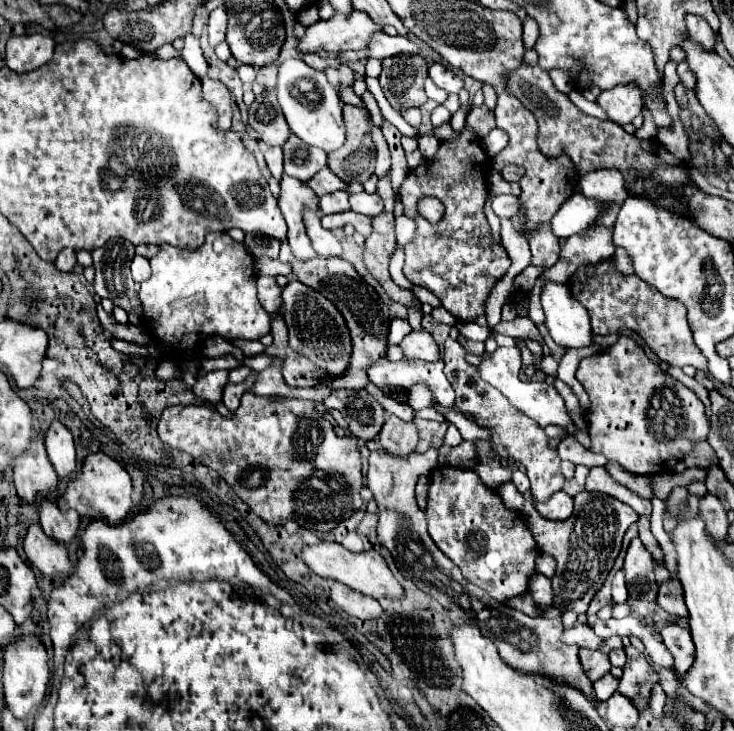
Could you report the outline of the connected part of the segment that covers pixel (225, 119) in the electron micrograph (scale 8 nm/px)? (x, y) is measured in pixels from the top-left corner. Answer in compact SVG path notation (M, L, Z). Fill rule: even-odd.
M203 77L201 83L203 83L203 97L217 107L219 127L229 129L231 127L231 113L233 113L233 99L231 99L229 89L221 81L215 81L211 77Z

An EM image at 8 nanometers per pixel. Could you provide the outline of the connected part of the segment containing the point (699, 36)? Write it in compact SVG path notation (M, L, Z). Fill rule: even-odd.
M687 15L687 29L689 29L689 37L693 37L693 41L697 41L697 45L703 45L703 49L715 51L715 33L711 33L709 23L705 23L705 19L695 17L695 15Z

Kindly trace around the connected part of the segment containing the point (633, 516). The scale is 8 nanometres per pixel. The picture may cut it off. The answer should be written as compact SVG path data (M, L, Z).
M581 491L575 497L573 515L565 521L545 521L535 509L531 501L531 493L525 493L525 507L521 509L529 529L537 541L539 551L553 555L557 559L557 573L551 579L555 589L553 605L561 611L573 609L575 613L585 613L591 597L601 589L607 573L613 567L615 557L621 549L623 533L631 523L639 519L639 515L619 499L613 499L605 493Z

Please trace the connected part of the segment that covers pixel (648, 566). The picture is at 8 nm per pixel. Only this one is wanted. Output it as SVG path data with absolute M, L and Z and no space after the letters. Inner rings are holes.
M639 537L631 539L627 555L625 555L623 569L625 569L629 597L631 599L655 601L657 581L653 575L653 559L651 559L651 553L643 547Z

